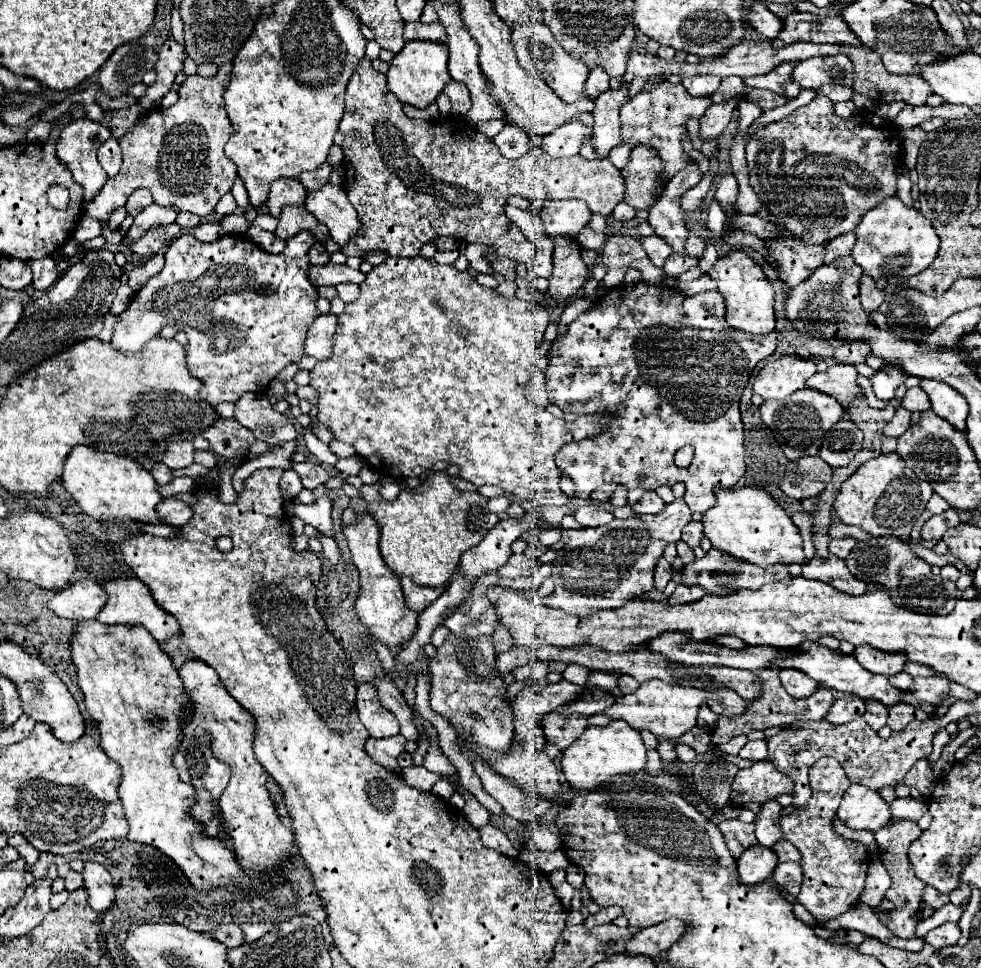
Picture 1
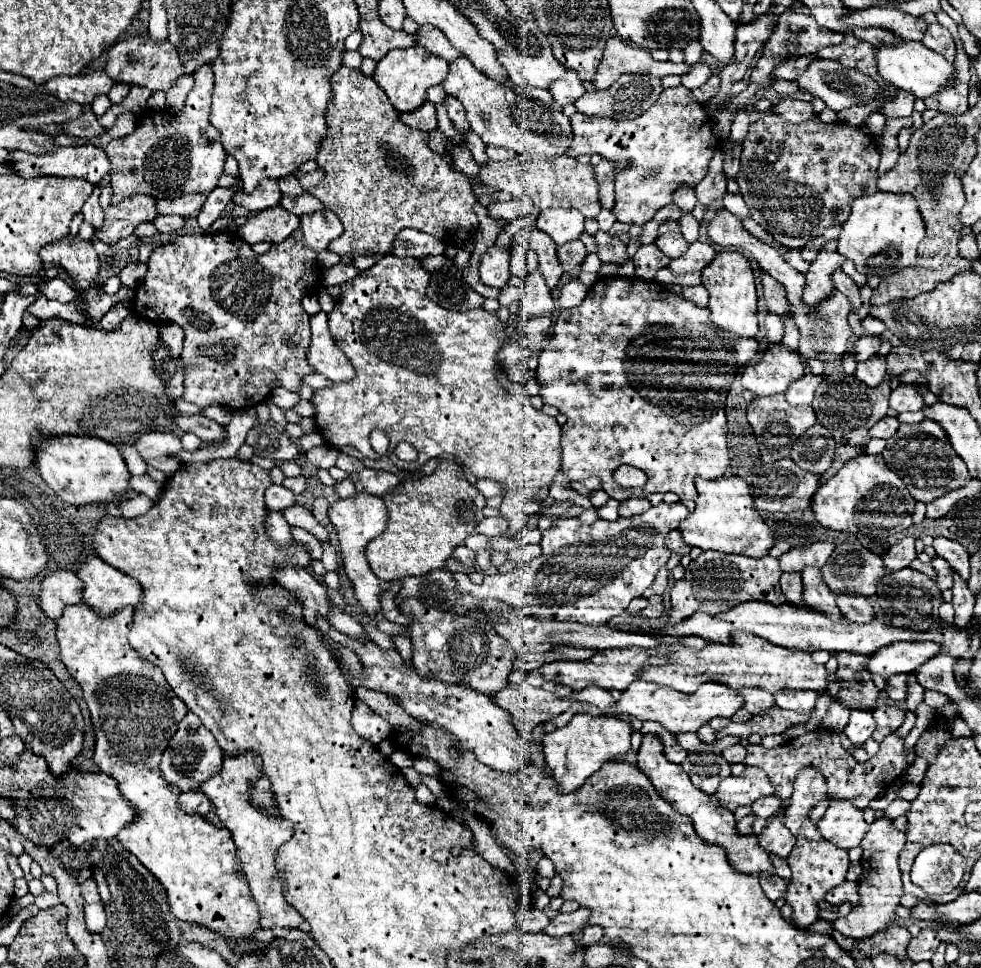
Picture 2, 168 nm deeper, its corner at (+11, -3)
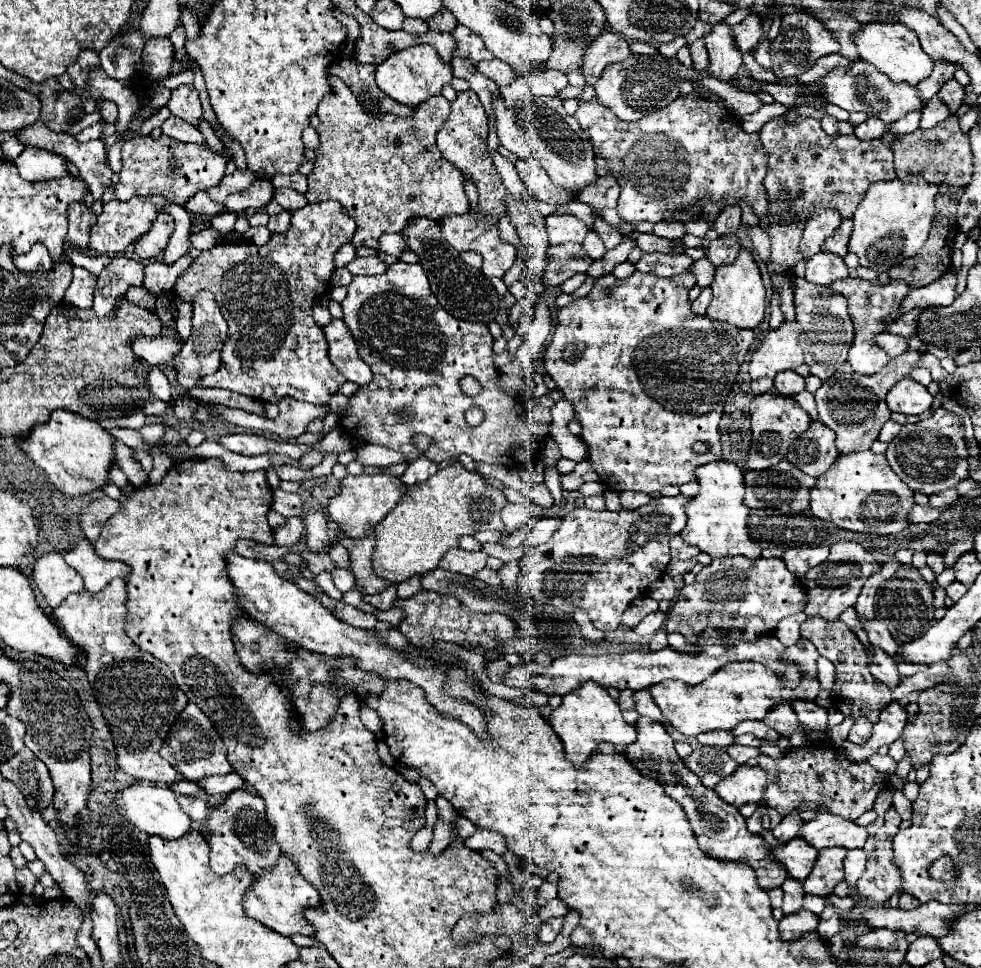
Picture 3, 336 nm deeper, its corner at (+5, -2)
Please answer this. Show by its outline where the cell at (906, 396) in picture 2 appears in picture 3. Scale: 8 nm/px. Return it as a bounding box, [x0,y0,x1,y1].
[886,378,932,414]

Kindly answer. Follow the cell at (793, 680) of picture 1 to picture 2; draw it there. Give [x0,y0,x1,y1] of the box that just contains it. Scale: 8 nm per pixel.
[774,691,818,713]

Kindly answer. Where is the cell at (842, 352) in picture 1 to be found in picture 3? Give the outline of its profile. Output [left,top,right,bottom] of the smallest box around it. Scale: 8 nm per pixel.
[876,332,908,358]

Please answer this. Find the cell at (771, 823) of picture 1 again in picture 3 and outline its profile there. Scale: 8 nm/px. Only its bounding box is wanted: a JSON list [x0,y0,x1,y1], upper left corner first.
[772,838,818,882]

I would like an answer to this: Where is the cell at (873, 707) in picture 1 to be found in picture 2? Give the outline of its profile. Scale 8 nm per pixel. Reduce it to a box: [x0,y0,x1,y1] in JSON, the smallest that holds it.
[844,709,874,745]

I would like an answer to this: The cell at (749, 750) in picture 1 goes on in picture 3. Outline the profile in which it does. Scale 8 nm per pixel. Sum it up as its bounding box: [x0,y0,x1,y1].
[726,744,760,764]

